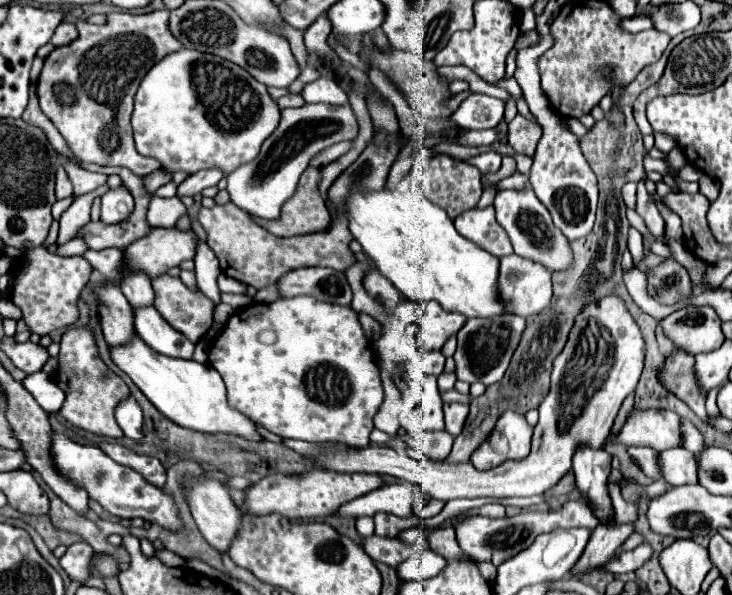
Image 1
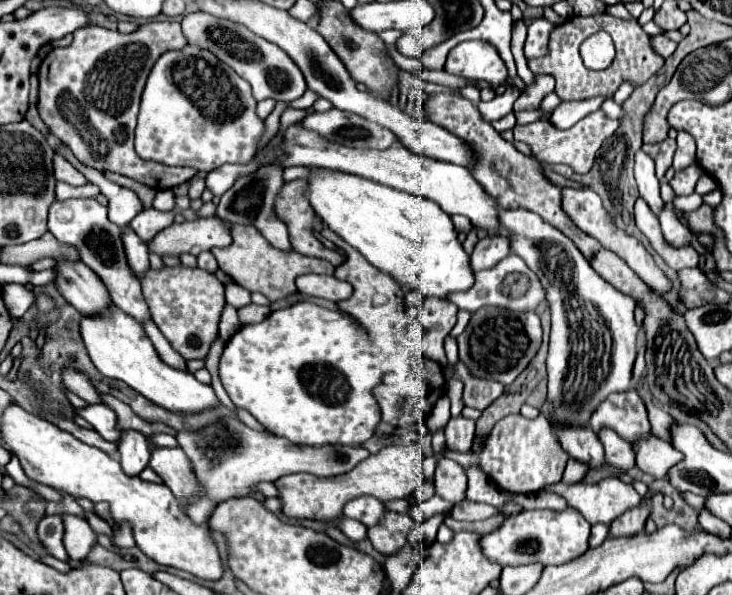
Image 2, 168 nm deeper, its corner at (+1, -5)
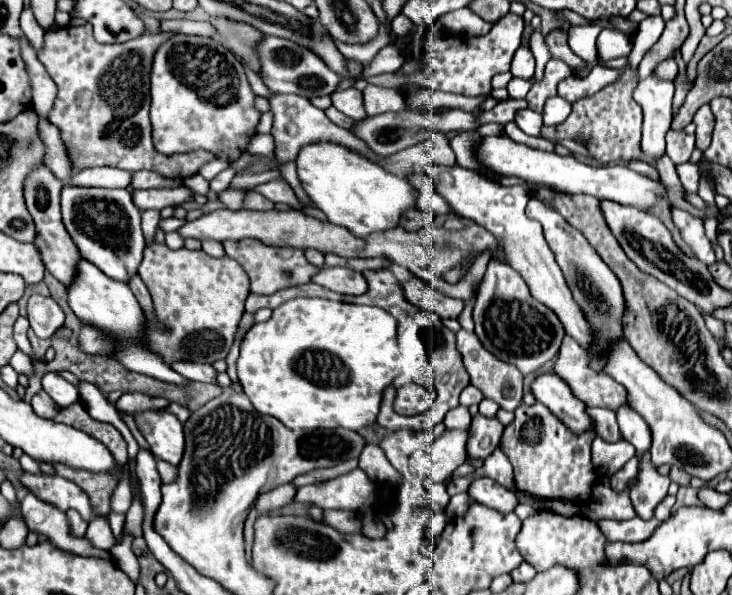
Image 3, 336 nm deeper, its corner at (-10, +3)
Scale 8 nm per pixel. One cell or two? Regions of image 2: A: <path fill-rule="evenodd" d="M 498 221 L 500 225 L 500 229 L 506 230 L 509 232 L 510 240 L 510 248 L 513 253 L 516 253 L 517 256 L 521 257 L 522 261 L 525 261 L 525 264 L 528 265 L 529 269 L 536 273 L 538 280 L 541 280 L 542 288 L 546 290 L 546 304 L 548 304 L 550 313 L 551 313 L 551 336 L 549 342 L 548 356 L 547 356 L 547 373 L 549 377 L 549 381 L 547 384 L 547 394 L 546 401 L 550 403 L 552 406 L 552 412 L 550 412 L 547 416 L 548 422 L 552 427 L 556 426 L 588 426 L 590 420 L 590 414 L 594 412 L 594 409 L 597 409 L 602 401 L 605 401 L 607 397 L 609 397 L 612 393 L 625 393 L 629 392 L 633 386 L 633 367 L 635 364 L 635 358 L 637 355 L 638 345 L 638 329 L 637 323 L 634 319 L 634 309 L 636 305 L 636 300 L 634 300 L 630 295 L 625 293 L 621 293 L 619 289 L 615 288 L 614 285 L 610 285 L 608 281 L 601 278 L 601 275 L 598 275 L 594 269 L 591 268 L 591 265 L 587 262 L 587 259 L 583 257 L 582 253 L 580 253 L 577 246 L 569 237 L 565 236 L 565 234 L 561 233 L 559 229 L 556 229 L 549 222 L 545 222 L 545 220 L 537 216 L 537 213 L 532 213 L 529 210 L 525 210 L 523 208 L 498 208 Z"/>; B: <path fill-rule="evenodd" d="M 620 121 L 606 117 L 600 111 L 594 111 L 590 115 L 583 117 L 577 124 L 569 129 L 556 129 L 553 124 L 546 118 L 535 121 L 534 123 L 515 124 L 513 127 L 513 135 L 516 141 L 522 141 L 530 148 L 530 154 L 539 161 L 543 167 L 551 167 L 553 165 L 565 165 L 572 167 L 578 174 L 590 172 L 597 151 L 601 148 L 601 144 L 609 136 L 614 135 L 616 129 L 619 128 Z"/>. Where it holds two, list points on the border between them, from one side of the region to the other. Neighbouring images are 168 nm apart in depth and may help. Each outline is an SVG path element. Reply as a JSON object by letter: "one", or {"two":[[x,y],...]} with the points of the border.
{"A":"one","B":"one"}

